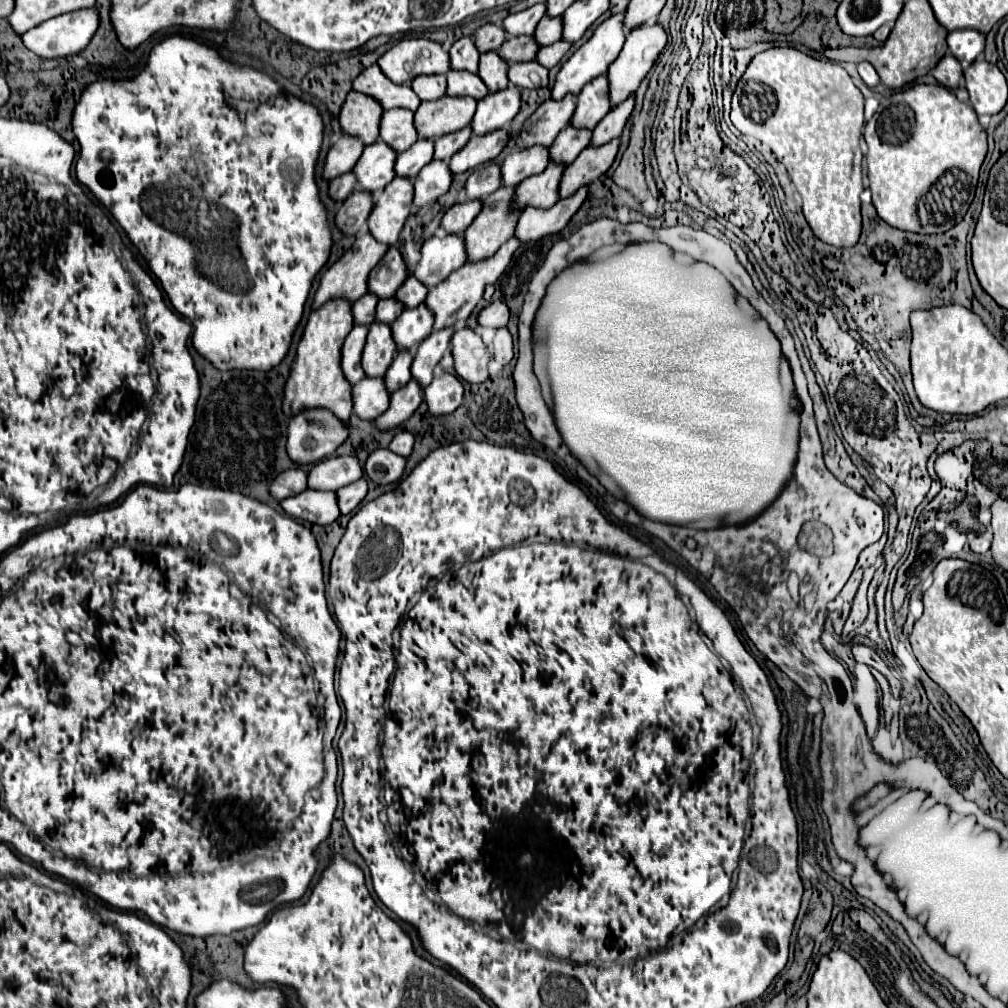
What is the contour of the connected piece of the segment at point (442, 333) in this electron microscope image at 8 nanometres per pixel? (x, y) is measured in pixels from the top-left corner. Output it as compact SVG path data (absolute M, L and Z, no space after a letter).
M443 328L439 332L433 332L431 336L427 336L419 344L419 348L415 350L413 364L411 364L411 376L423 388L431 384L431 380L433 380L433 368L437 366L437 362L445 354L451 336L453 336L453 328Z

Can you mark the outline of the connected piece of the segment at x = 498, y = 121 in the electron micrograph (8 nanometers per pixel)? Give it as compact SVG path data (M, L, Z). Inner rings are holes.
M509 86L495 94L487 94L483 100L477 102L477 110L471 120L473 134L485 136L487 132L503 128L519 112L519 106L521 106L521 98L515 86Z

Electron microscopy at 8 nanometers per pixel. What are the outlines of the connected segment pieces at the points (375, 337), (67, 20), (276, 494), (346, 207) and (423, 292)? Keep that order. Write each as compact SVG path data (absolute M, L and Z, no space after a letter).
M373 322L369 326L367 344L361 354L361 366L365 368L367 378L383 378L397 346L391 338L391 328L387 324Z
M95 8L61 14L21 36L23 44L41 58L67 58L81 52L97 32L99 16Z
M291 468L277 474L269 486L269 494L275 500L283 500L295 496L307 488L307 474L301 468Z
M353 192L343 206L337 210L335 214L335 226L345 234L345 236L353 236L359 230L365 228L369 212L373 208L373 200L371 194L367 192Z
M409 276L401 286L399 290L395 292L395 300L401 300L401 304L405 304L405 308L415 308L417 304L421 304L427 296L427 288L415 278L415 276Z

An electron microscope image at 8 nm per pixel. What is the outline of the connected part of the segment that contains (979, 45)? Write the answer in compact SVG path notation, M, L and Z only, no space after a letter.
M957 30L947 36L949 52L963 64L971 64L985 48L985 34L977 30Z

